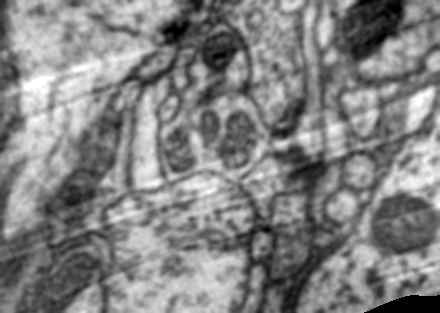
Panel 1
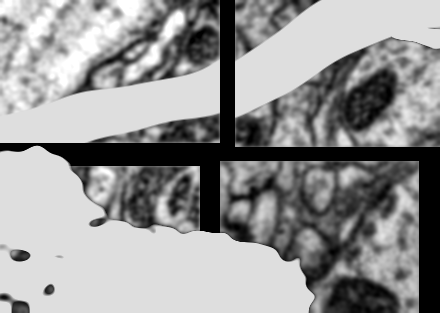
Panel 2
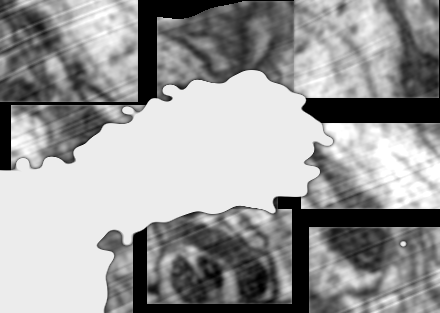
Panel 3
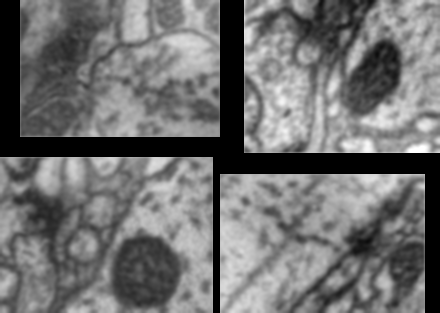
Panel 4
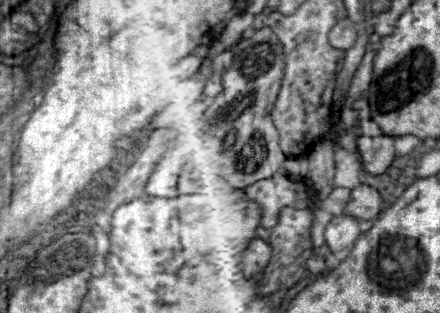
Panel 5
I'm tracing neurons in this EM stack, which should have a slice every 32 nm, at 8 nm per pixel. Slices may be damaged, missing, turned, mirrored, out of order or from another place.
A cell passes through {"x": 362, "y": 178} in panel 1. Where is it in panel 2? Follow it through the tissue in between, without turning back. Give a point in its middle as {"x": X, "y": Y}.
{"x": 308, "y": 249}

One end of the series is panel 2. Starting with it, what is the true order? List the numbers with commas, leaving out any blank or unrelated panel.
2, 3, 5, 1, 4

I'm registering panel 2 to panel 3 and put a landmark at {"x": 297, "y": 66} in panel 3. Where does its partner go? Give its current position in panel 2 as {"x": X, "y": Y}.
{"x": 99, "y": 26}

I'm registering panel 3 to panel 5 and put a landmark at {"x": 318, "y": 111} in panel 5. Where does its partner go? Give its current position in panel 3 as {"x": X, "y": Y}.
{"x": 434, "y": 263}

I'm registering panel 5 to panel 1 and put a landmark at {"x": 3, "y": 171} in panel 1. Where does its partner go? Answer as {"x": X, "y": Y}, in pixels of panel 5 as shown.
{"x": 34, "y": 151}

